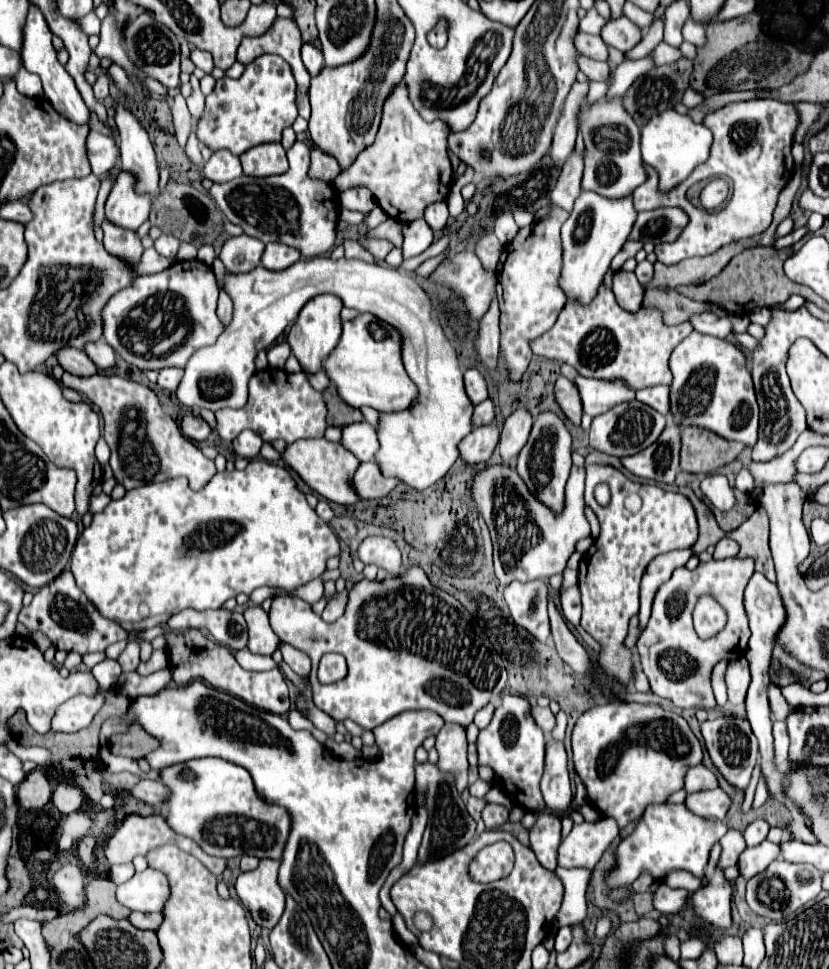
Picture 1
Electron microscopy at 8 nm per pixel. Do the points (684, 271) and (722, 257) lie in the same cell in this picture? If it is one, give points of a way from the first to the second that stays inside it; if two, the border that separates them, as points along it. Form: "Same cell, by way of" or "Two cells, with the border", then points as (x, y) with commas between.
Same cell, by way of (703, 265)

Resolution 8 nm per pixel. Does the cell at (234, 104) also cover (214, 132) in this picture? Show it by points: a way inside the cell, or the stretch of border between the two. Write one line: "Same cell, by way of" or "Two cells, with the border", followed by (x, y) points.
Same cell, by way of (217, 133)

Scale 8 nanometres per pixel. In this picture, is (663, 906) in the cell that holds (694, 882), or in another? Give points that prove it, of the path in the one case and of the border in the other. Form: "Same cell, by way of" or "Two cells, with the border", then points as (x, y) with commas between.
Two cells, with the border (663, 882), (672, 889), (682, 888), (686, 891), (689, 891), (691, 894)

